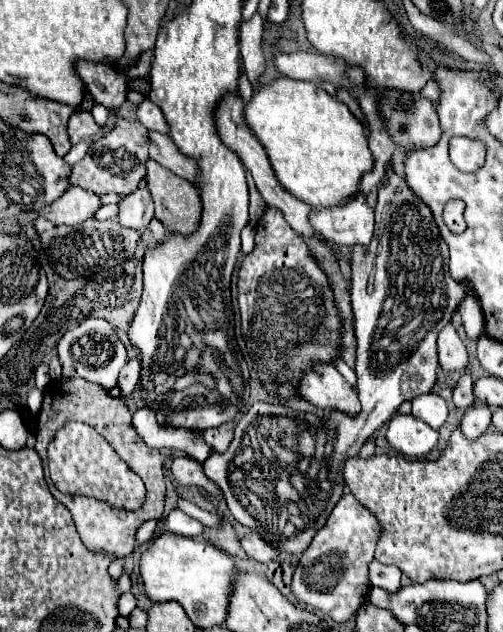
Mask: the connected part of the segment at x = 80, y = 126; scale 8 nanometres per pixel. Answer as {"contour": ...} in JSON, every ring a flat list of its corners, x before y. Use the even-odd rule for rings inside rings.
{"contour":[[72,116,68,128,70,128,70,140,72,140,72,144,80,142,82,138,86,138,90,134,102,132,102,128,98,128,96,122,92,120,92,116]]}

